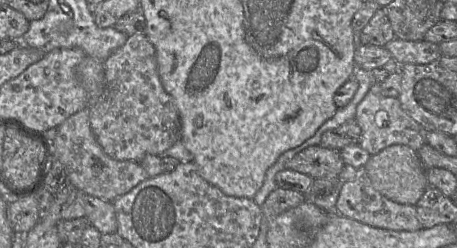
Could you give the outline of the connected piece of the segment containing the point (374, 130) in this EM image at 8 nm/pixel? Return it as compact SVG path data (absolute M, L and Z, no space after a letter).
M376 82L371 83L368 93L358 104L354 120L361 129L358 145L371 155L375 155L391 145L407 145L417 152L427 144L428 131L402 108L398 98L382 96L380 84Z

